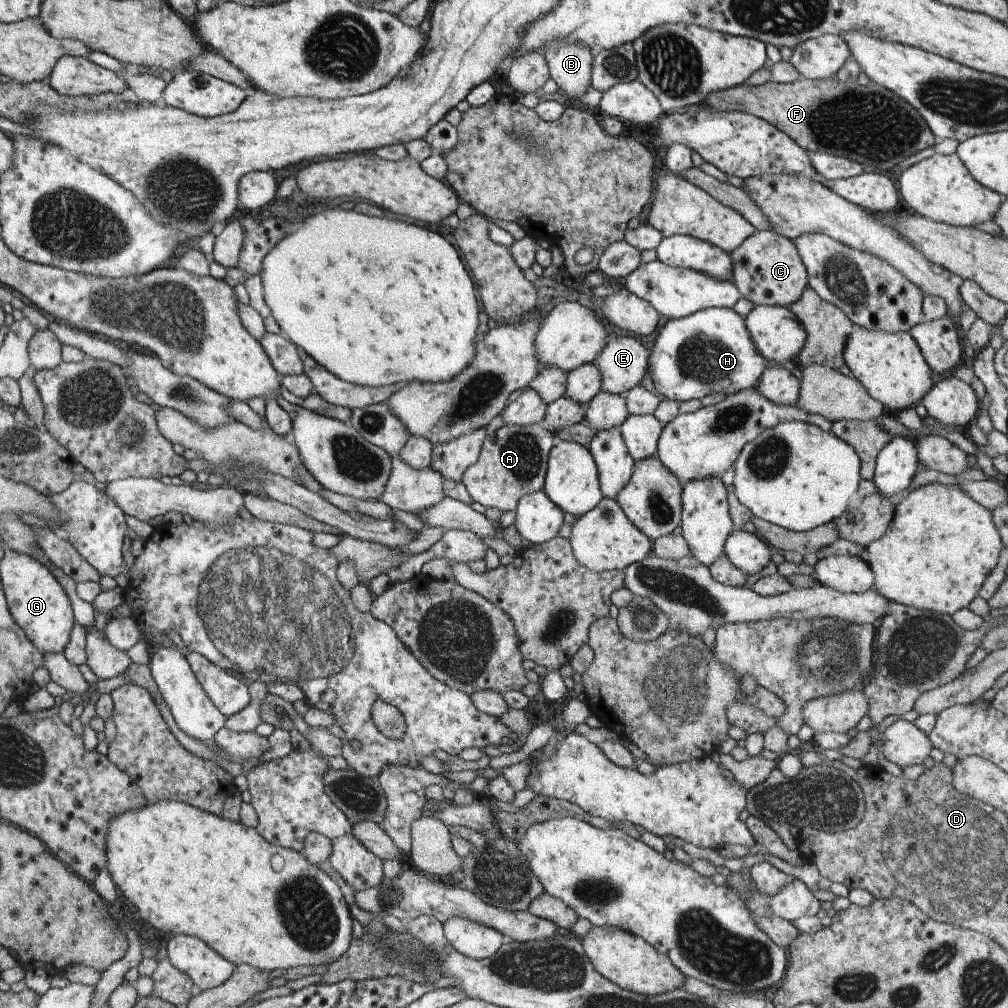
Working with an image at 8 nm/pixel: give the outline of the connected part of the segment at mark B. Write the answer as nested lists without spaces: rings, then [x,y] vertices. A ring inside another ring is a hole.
[[[550,42],[539,53],[546,58],[552,80],[572,100],[583,96],[592,87],[595,50],[584,44]]]

